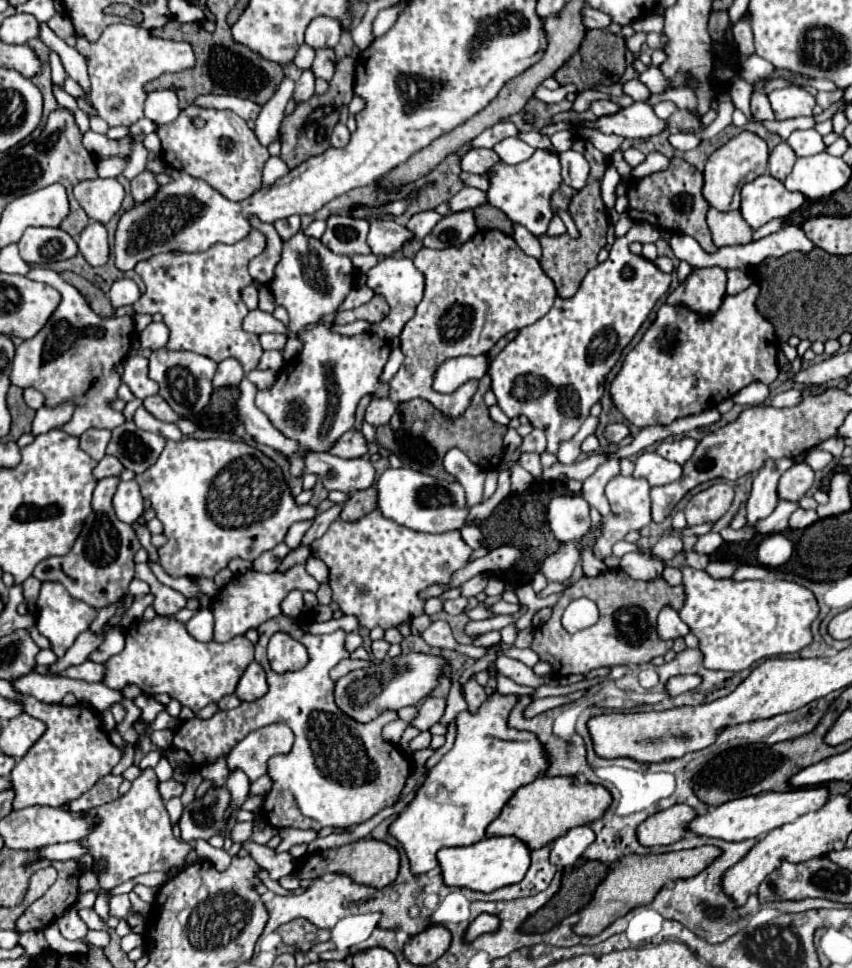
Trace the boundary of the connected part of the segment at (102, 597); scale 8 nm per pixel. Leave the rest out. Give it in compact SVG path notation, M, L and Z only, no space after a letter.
M119 476L103 478L97 482L97 488L93 492L93 514L85 520L85 526L71 552L65 556L45 558L33 570L33 576L37 580L61 582L73 598L85 600L97 610L117 602L121 596L127 594L127 586L133 580L133 556L141 548L133 528L121 522L113 512L111 500L117 490L117 484Z

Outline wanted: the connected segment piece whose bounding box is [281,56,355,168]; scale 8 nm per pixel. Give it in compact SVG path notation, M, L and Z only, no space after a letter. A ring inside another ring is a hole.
M343 56L335 66L335 76L329 82L329 90L325 94L315 94L309 102L299 104L295 108L295 112L283 120L281 158L287 162L289 168L299 166L303 160L307 160L311 156L323 154L331 146L329 136L339 122L339 114L341 114L343 106L347 106L353 100L353 72L355 72L355 58Z

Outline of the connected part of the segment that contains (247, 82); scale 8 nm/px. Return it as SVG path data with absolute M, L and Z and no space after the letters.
M169 20L165 26L161 26L161 30L151 30L151 34L165 40L185 40L193 46L193 52L197 56L197 64L191 70L181 70L177 74L163 74L161 78L145 86L145 90L149 92L175 86L181 110L193 104L193 100L201 94L233 94L233 96L249 98L257 104L265 104L277 92L281 80L285 78L283 68L279 64L265 60L257 52L239 44L233 38L231 28L225 20L217 20L217 28L213 34L203 30L201 24L181 24L177 20Z

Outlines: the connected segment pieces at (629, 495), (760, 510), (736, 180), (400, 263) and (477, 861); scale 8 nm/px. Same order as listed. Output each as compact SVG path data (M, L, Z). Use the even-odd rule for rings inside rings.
M617 476L613 478L607 488L605 488L605 496L609 498L611 504L611 512L605 518L605 528L599 536L599 540L593 546L593 554L599 560L605 560L611 554L611 548L617 540L623 540L623 536L631 530L641 530L643 526L647 526L651 522L651 502L649 502L649 484L645 482L645 478L625 478L625 476Z
M791 458L769 460L753 480L753 490L747 500L747 526L755 526L759 520L767 518L779 498L777 498L777 482L785 470L789 470L795 462Z
M743 130L741 134L733 136L725 146L721 146L719 150L715 150L707 164L705 164L705 186L703 186L703 196L705 200L721 210L721 212L729 212L738 210L741 203L741 188L744 184L753 181L765 172L768 164L769 149L767 142L757 136L755 132L747 132Z
M383 258L375 268L371 268L367 272L367 286L375 290L375 294L385 296L387 304L389 304L389 314L379 322L379 324L371 324L371 332L377 334L383 340L391 340L395 336L401 334L405 322L409 322L409 318L413 318L417 304L423 298L423 290L425 290L425 276L413 266L411 258Z
M491 836L483 838L471 846L441 848L437 852L439 866L443 870L443 882L447 886L471 888L477 892L495 892L503 886L517 884L529 870L529 846L515 836Z

